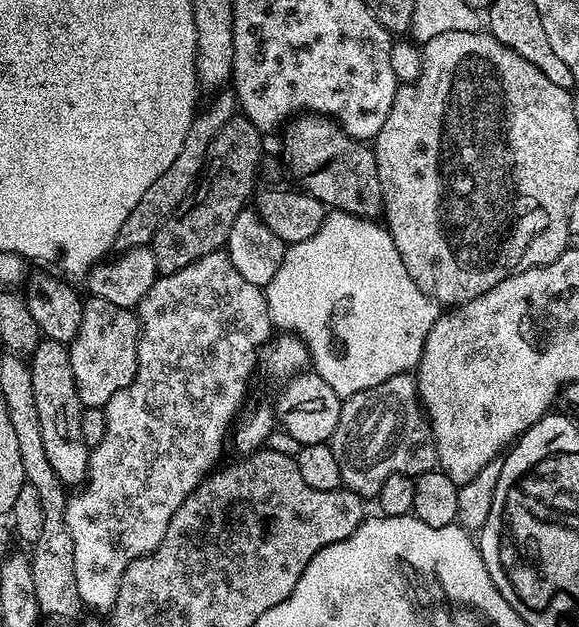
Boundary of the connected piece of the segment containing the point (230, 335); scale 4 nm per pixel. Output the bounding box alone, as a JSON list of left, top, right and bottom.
[65,250,273,610]

